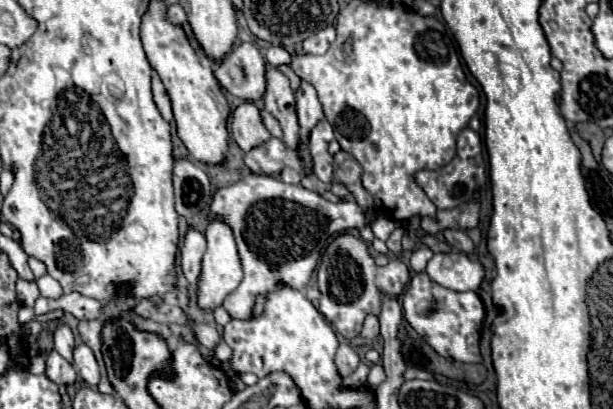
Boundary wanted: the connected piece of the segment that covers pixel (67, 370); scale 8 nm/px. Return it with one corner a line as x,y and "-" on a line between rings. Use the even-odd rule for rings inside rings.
51,351
45,361
45,375
57,385
73,385
77,373
69,361
65,361
57,351

